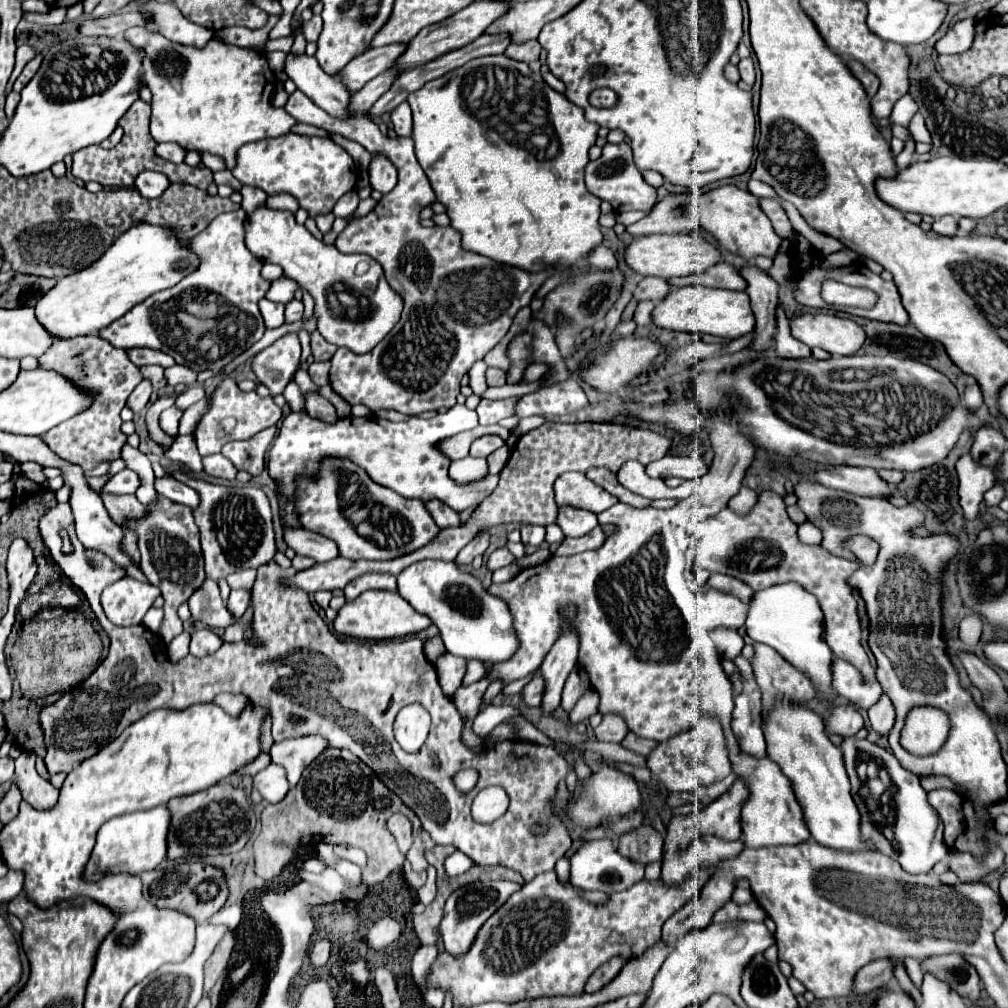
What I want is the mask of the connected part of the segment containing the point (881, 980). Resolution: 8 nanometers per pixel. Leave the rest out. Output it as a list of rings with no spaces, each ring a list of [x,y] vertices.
[[[877,959],[869,963],[857,973],[857,983],[855,983],[853,993],[863,995],[863,993],[885,987],[893,979],[893,969],[895,969],[893,959]]]

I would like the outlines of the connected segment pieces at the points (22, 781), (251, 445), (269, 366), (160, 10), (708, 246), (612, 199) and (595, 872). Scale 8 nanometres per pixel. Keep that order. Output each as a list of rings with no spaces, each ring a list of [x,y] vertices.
[[[23,753],[17,759],[13,783],[17,783],[23,799],[39,811],[47,811],[58,801],[59,790],[35,771],[35,753]]]
[[[267,427],[265,431],[253,435],[247,441],[231,441],[223,446],[221,453],[231,459],[237,469],[245,469],[251,475],[259,475],[265,469],[265,455],[273,443],[277,427]]]
[[[289,333],[275,341],[273,345],[259,351],[253,361],[251,369],[257,379],[267,385],[271,395],[283,395],[287,383],[293,379],[301,359],[301,345],[295,333]]]
[[[151,1],[149,7],[153,7],[153,17],[155,17],[155,23],[161,27],[161,35],[171,39],[173,43],[193,45],[201,49],[213,37],[213,31],[185,19],[175,5],[163,5],[163,3]]]
[[[693,231],[689,235],[649,235],[649,237],[635,239],[627,247],[625,259],[629,267],[633,267],[641,275],[673,279],[673,277],[687,277],[693,273],[703,273],[709,267],[721,263],[723,255],[713,243],[705,241],[699,231]]]
[[[605,143],[601,159],[589,161],[589,165],[585,169],[585,183],[587,183],[587,189],[595,197],[609,201],[611,207],[617,213],[623,213],[623,211],[649,211],[655,205],[655,199],[657,199],[657,191],[643,179],[643,175],[635,167],[631,147],[627,143],[621,143],[621,145]]]
[[[611,839],[589,841],[571,855],[571,883],[581,889],[597,889],[603,893],[623,891],[623,889],[629,889],[633,883],[641,881],[643,871],[645,871],[645,865],[623,857]]]

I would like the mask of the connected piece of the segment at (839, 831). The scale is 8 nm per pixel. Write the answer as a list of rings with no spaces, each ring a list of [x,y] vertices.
[[[777,703],[777,707],[763,721],[763,733],[767,739],[767,757],[775,761],[783,775],[791,781],[811,837],[819,845],[837,851],[873,851],[873,845],[861,837],[861,815],[849,793],[851,785],[843,767],[843,755],[841,749],[835,747],[825,735],[823,719],[809,707]]]

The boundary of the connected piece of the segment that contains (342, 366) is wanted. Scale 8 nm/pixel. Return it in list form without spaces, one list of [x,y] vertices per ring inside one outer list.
[[[299,89],[289,95],[289,101],[285,105],[287,113],[297,121],[297,123],[309,123],[319,129],[325,129],[329,133],[339,133],[347,139],[353,139],[361,143],[369,153],[383,155],[387,157],[399,173],[399,183],[395,191],[389,195],[383,195],[381,201],[369,211],[365,217],[353,217],[356,203],[356,191],[350,191],[339,199],[339,203],[333,207],[335,217],[347,219],[347,227],[343,233],[337,237],[335,247],[341,253],[365,253],[373,257],[377,263],[381,263],[385,271],[385,279],[389,287],[403,297],[403,311],[401,319],[397,325],[389,331],[389,335],[377,343],[369,353],[357,355],[349,349],[337,349],[333,355],[333,367],[331,367],[331,387],[337,391],[347,403],[351,405],[365,405],[371,411],[381,411],[381,409],[393,409],[403,415],[419,415],[423,411],[431,409],[449,409],[455,405],[455,399],[459,395],[459,381],[461,377],[469,371],[469,367],[485,357],[485,351],[491,351],[507,333],[511,327],[511,321],[515,313],[529,305],[537,289],[553,275],[553,267],[547,267],[539,273],[529,273],[519,267],[503,265],[497,263],[489,257],[469,253],[461,247],[461,233],[457,233],[453,227],[423,227],[419,213],[421,209],[429,207],[431,203],[437,201],[427,175],[423,173],[421,165],[417,163],[415,151],[413,151],[413,141],[411,139],[401,139],[401,137],[387,137],[379,131],[375,123],[371,123],[367,117],[357,123],[341,123],[341,119],[333,119],[329,113],[321,111],[305,93]]]

